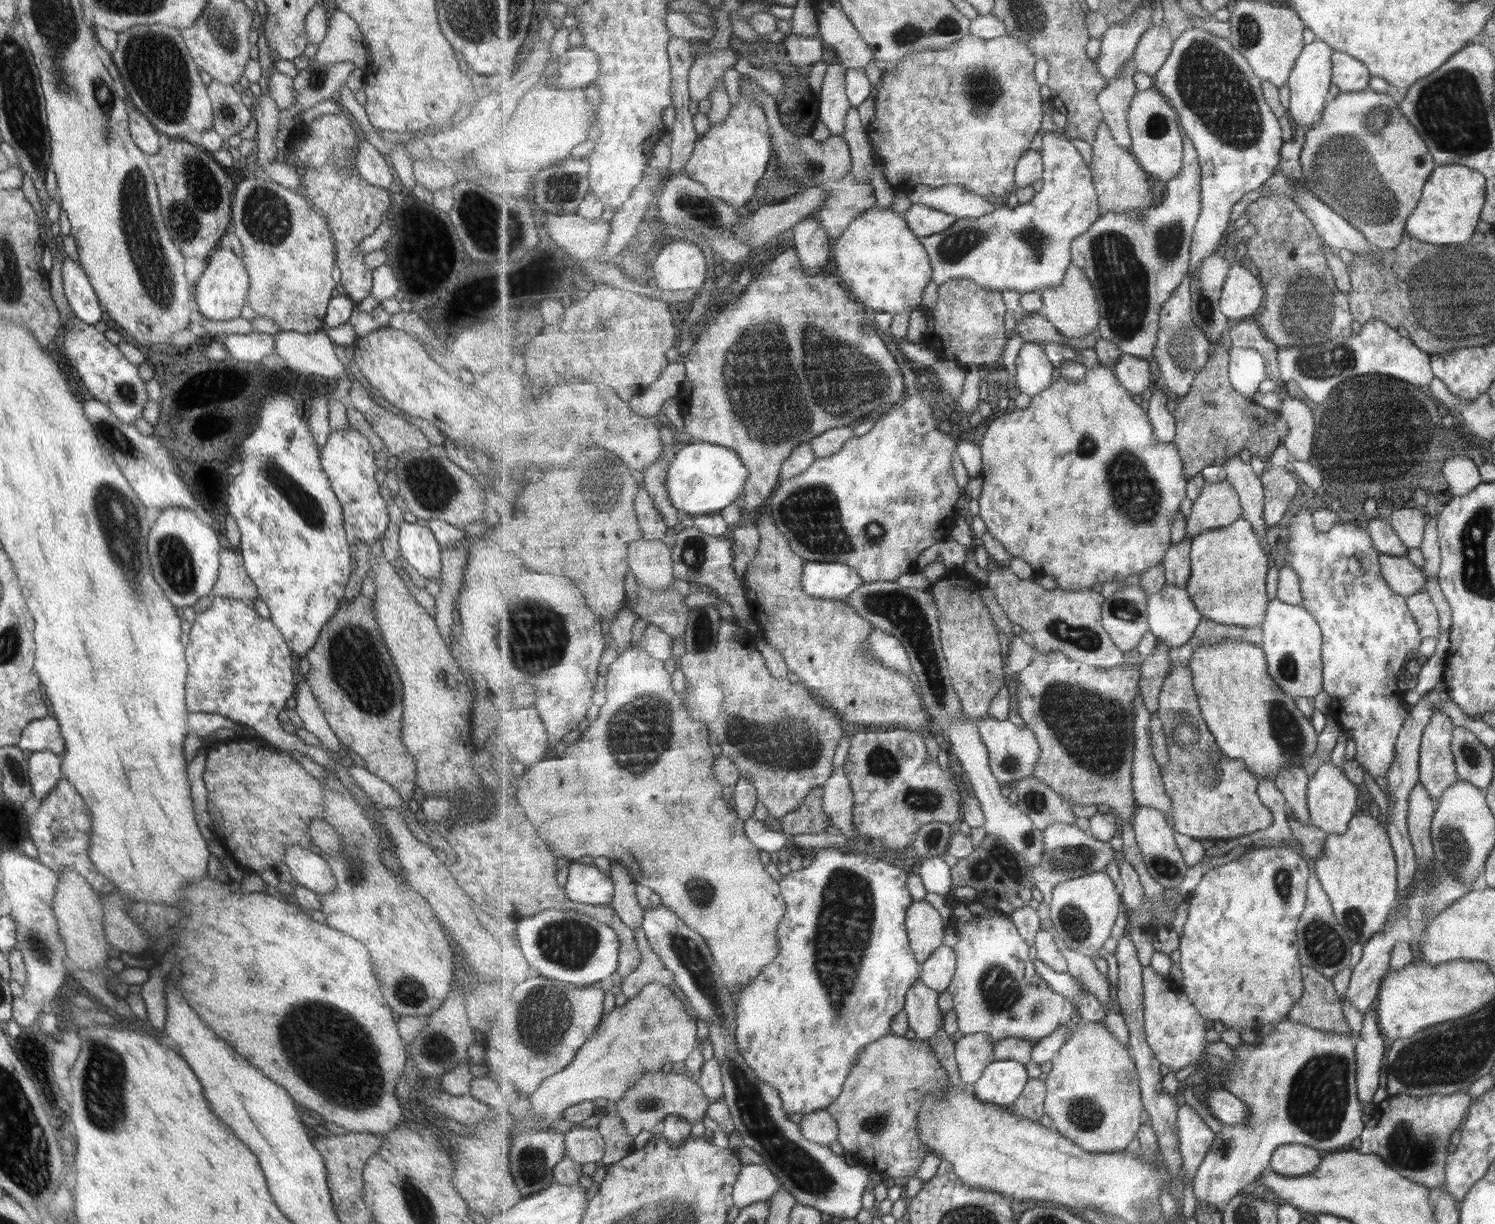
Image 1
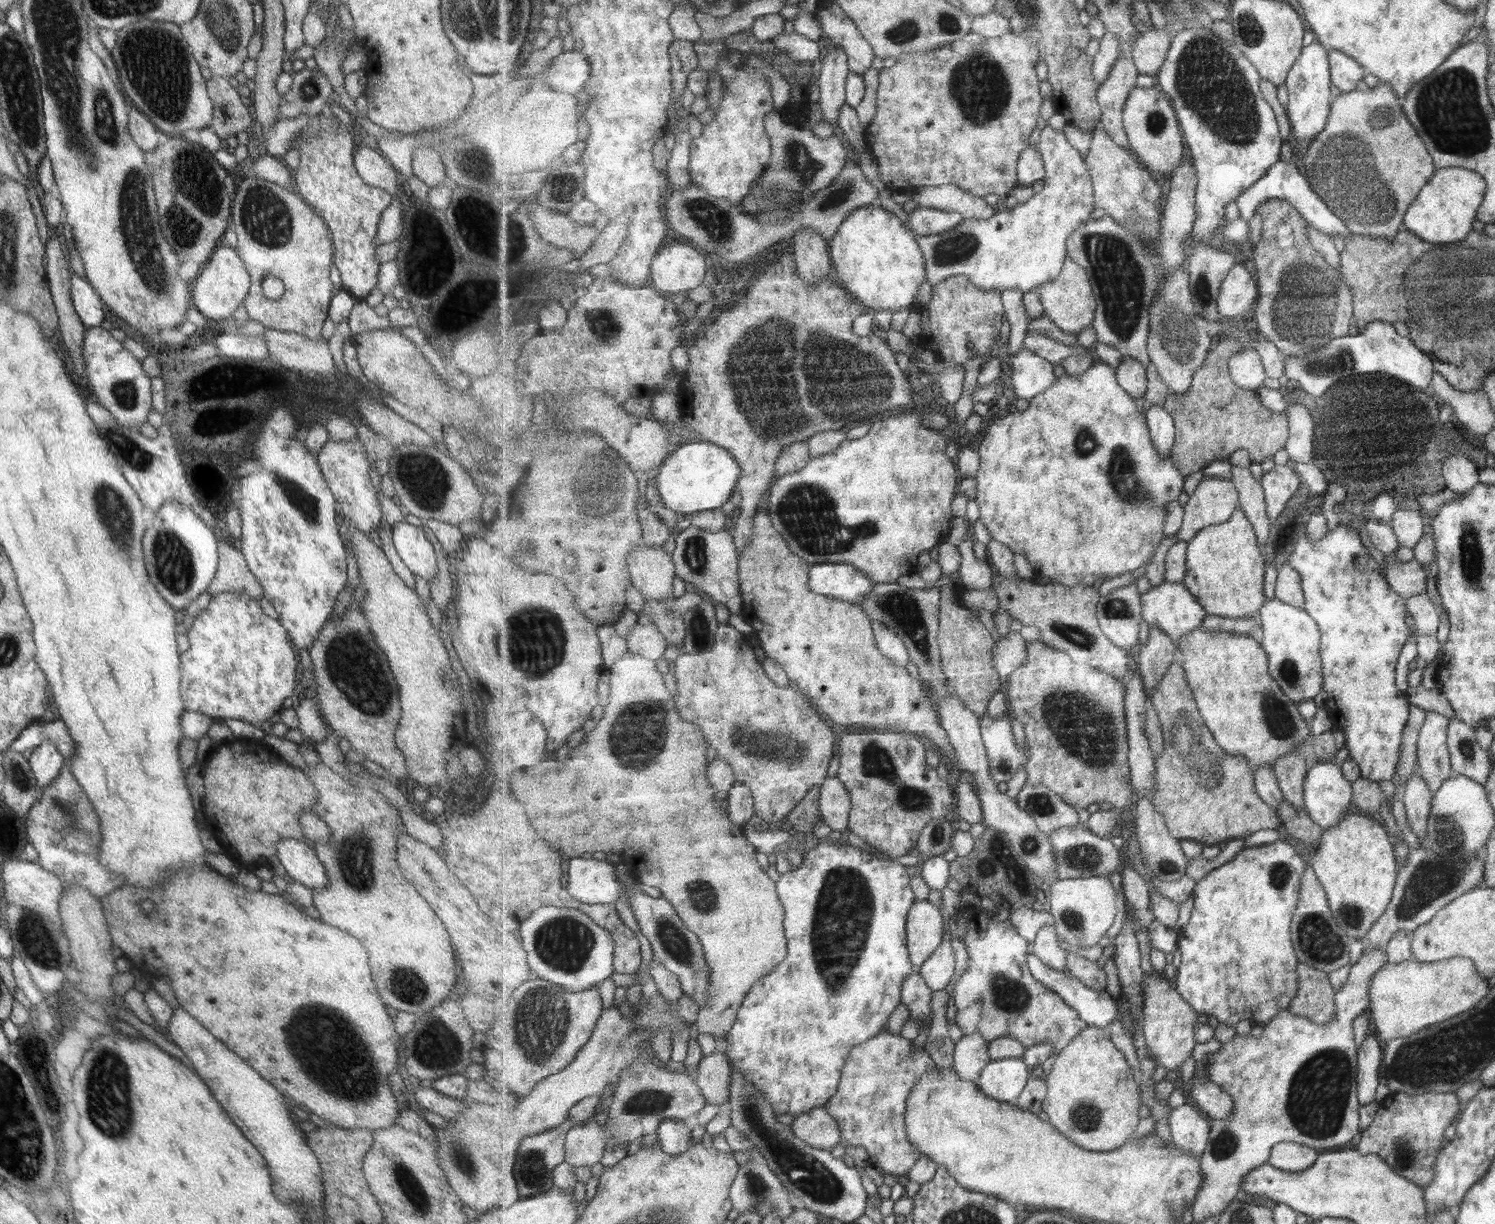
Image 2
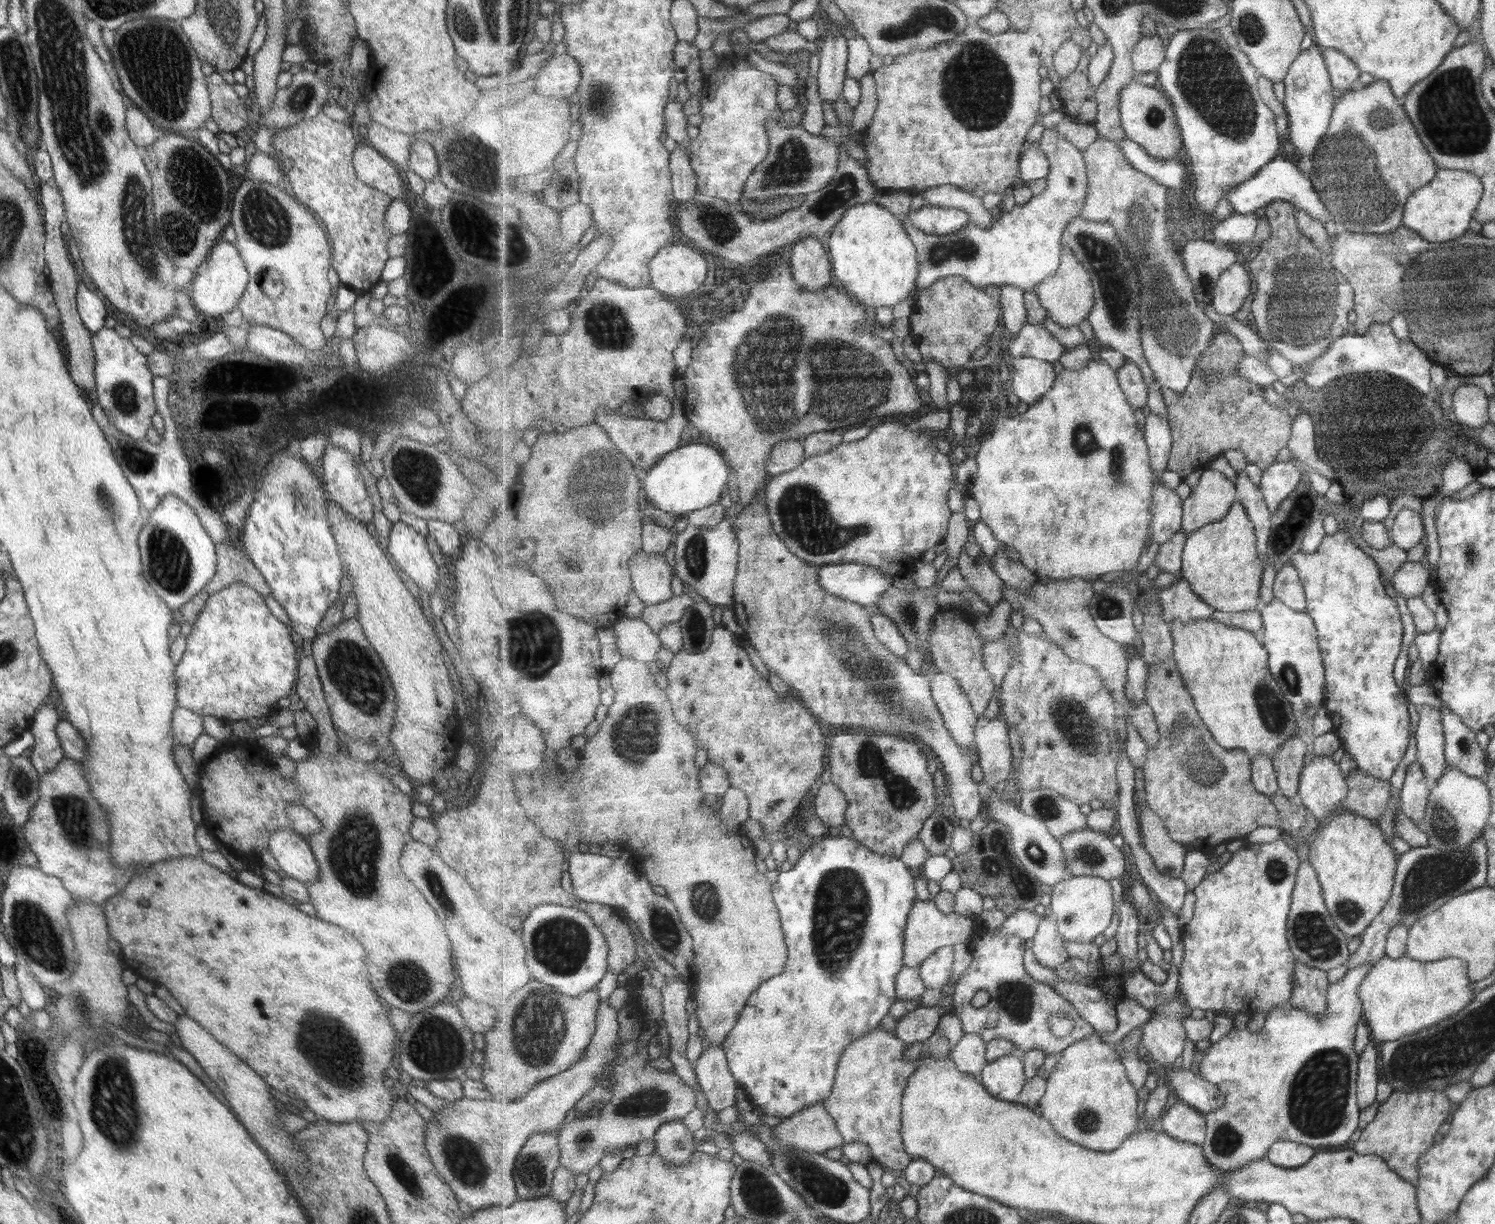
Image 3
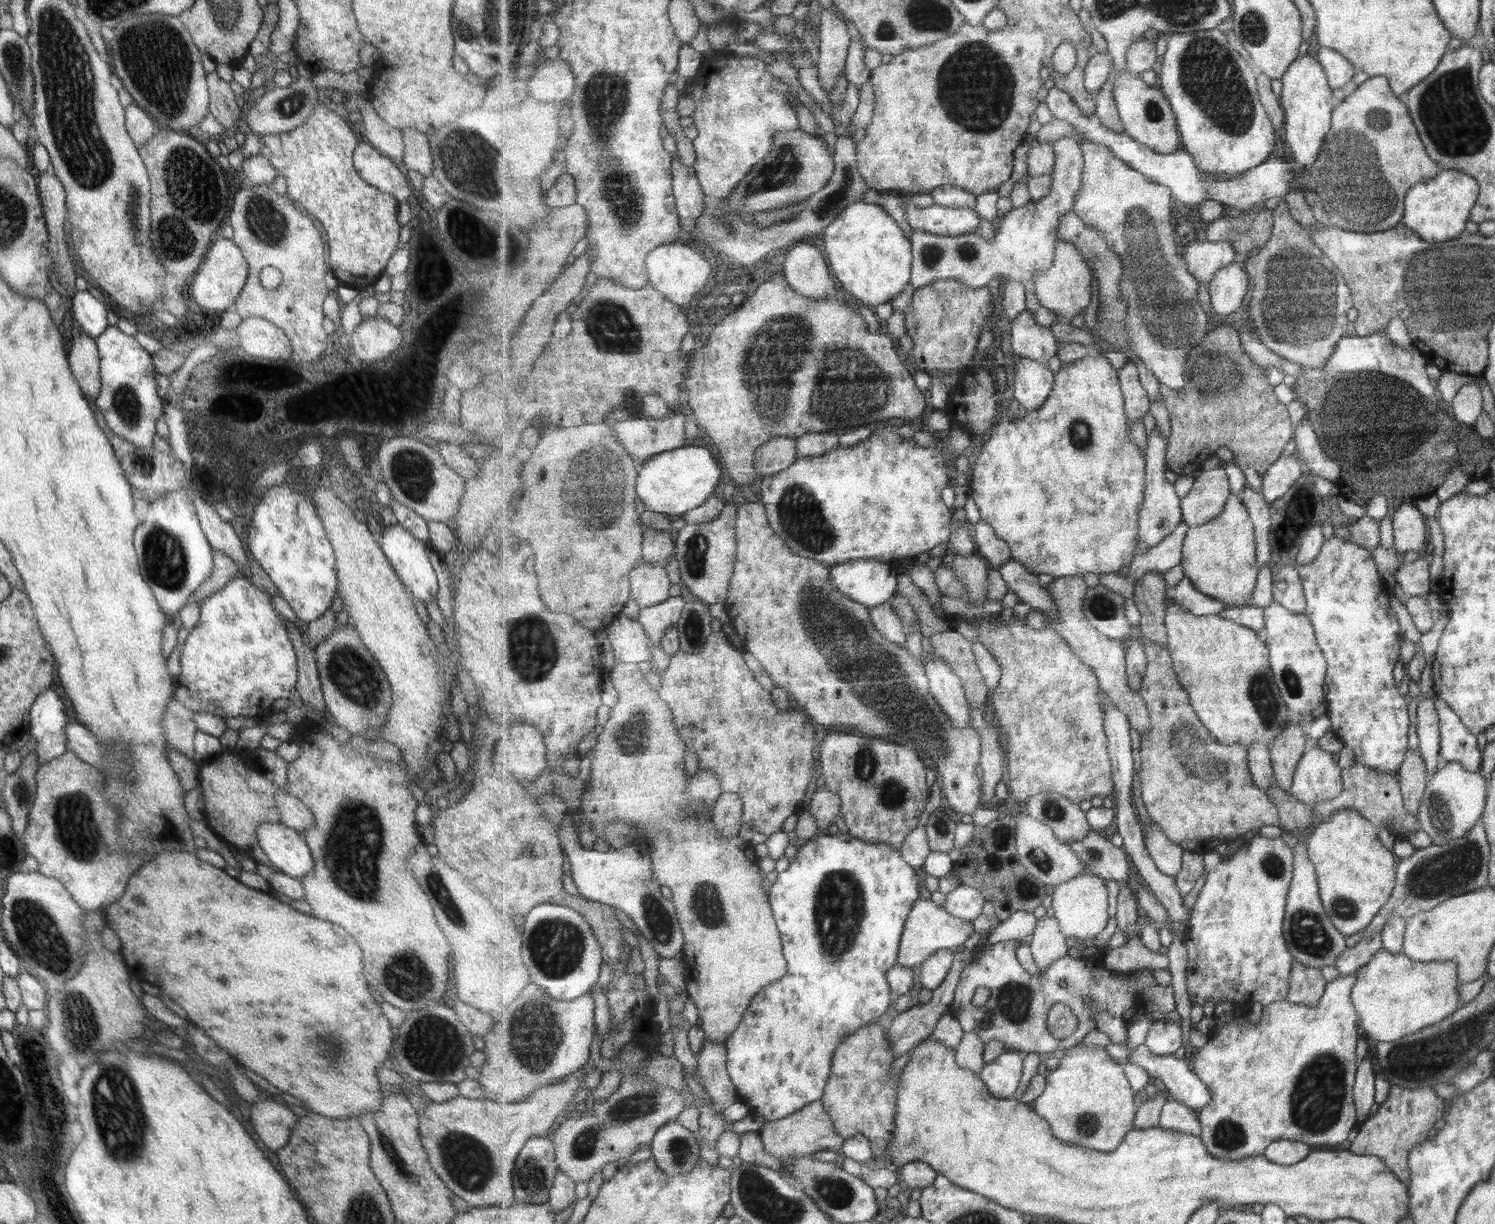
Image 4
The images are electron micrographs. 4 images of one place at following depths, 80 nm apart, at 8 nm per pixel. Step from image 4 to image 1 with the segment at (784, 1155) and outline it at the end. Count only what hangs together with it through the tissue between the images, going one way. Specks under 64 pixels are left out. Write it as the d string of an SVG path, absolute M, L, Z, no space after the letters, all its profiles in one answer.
M827 1110L805 1115L799 1122L799 1128L805 1137L817 1144L828 1146L839 1138L839 1126Z

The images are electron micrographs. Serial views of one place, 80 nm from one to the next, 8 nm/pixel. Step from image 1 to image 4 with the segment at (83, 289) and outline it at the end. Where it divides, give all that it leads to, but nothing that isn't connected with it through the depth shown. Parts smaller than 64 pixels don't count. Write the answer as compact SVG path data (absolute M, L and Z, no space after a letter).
M75 290L71 304L74 319L87 336L95 338L108 326L105 319L107 314L105 306L90 295L89 291Z

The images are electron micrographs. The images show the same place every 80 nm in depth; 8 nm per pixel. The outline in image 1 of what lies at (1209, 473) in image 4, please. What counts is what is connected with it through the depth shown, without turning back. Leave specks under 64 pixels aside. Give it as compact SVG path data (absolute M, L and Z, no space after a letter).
M1228 481L1206 482L1201 496L1192 502L1187 519L1187 538L1229 526L1244 514L1240 494Z

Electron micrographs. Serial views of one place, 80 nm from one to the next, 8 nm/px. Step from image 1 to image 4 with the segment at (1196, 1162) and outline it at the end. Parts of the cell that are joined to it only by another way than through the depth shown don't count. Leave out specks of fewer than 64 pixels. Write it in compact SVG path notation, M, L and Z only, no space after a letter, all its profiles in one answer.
M1169 1097L1168 1103L1161 1111L1160 1127L1201 1137L1203 1128L1201 1128L1200 1118L1196 1113L1188 1105Z

